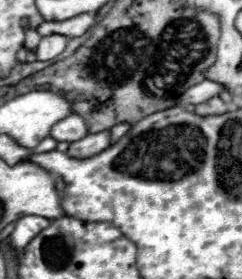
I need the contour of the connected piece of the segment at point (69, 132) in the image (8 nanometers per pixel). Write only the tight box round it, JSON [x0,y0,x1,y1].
[50,113,88,143]

